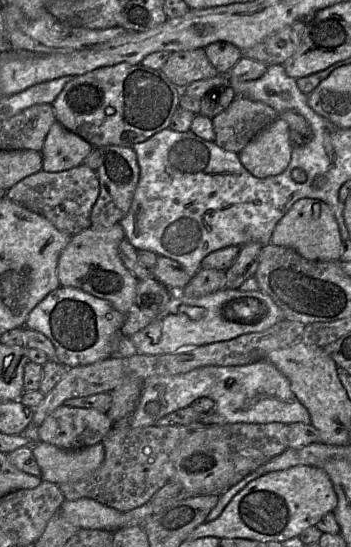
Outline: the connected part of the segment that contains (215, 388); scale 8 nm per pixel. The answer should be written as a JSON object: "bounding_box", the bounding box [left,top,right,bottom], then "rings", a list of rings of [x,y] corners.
{"bounding_box":[130,359,311,426],"rings":[[[264,359],[243,366],[204,366],[179,375],[152,376],[144,380],[139,402],[130,415],[130,426],[156,425],[164,416],[192,405],[201,397],[211,398],[215,402],[214,411],[228,423],[311,424],[310,414],[292,392],[288,378]]]}

